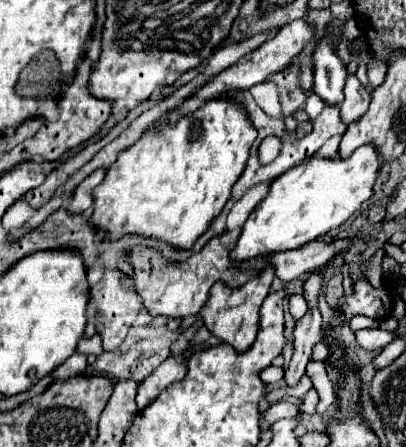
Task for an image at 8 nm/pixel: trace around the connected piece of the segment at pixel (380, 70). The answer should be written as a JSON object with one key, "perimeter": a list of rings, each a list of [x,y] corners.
{"perimeter":[[[371,58],[369,68],[367,68],[367,78],[369,78],[371,90],[377,88],[385,80],[385,74],[387,74],[387,64],[383,60],[379,60],[379,58]]]}

